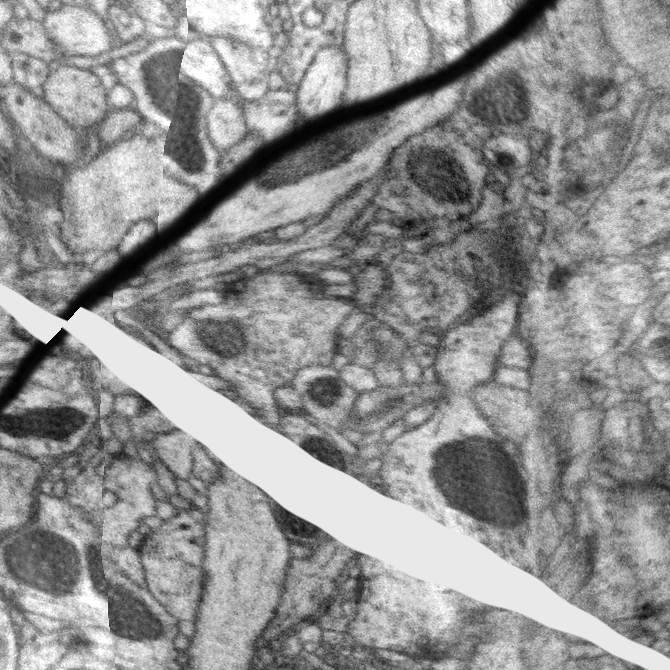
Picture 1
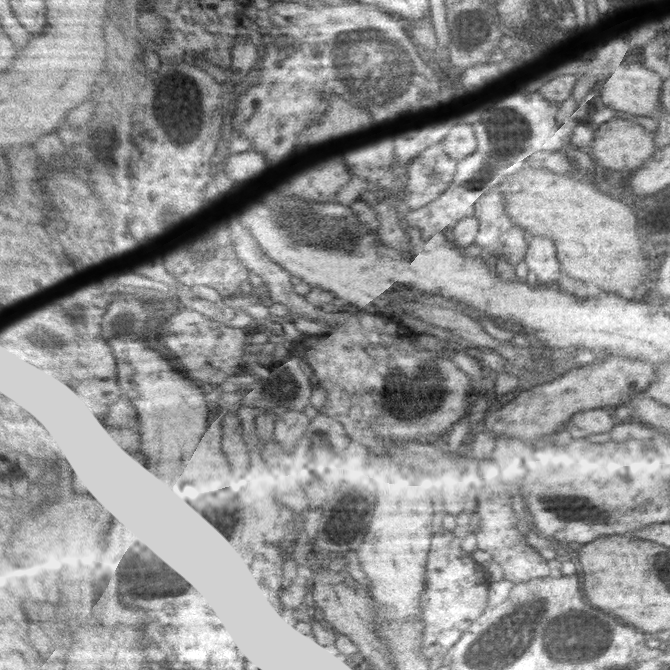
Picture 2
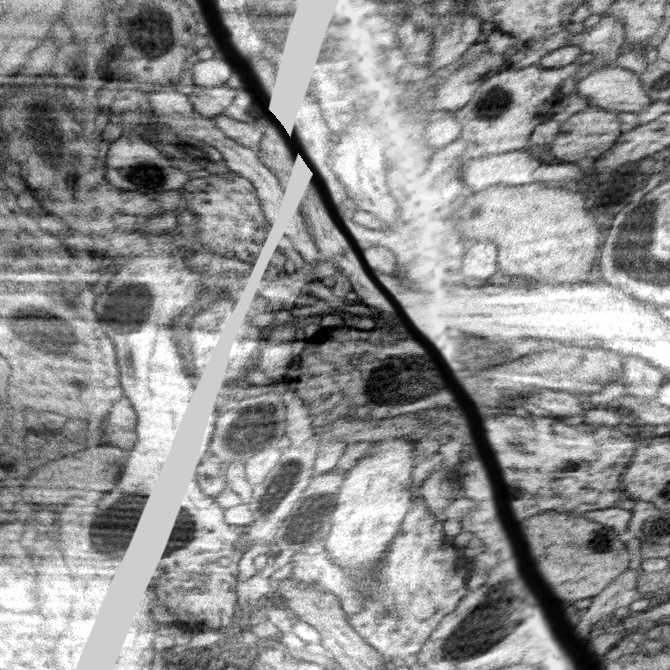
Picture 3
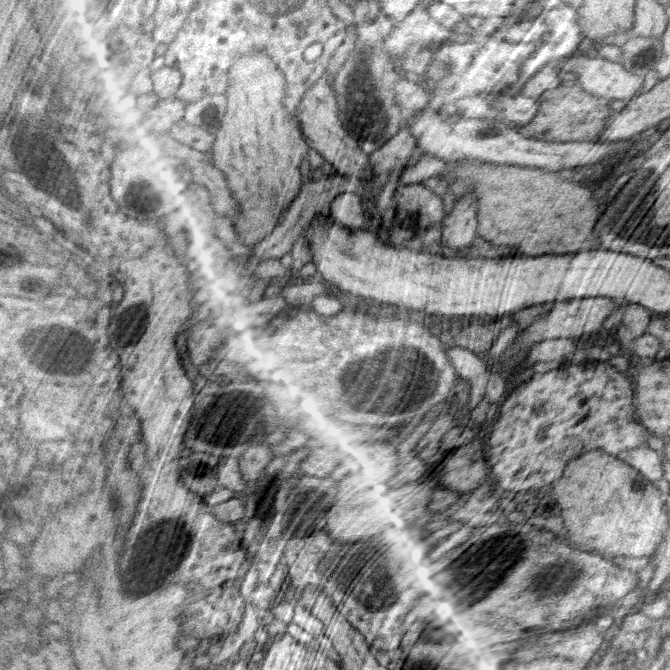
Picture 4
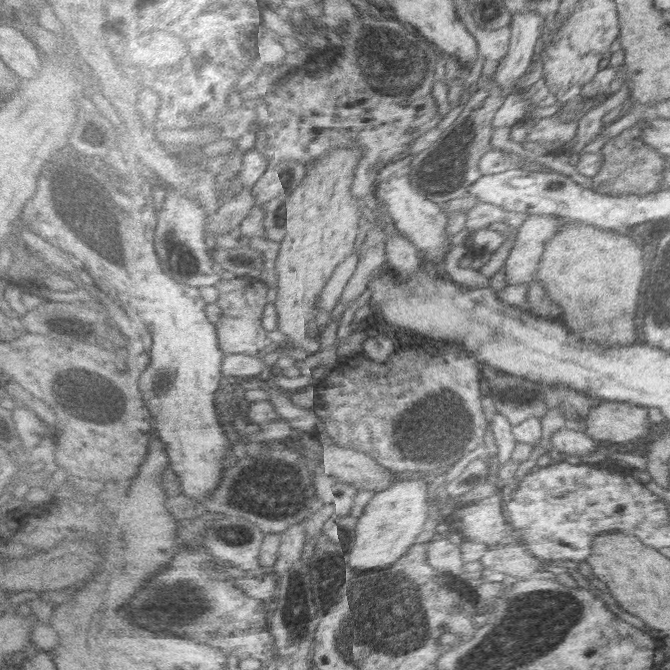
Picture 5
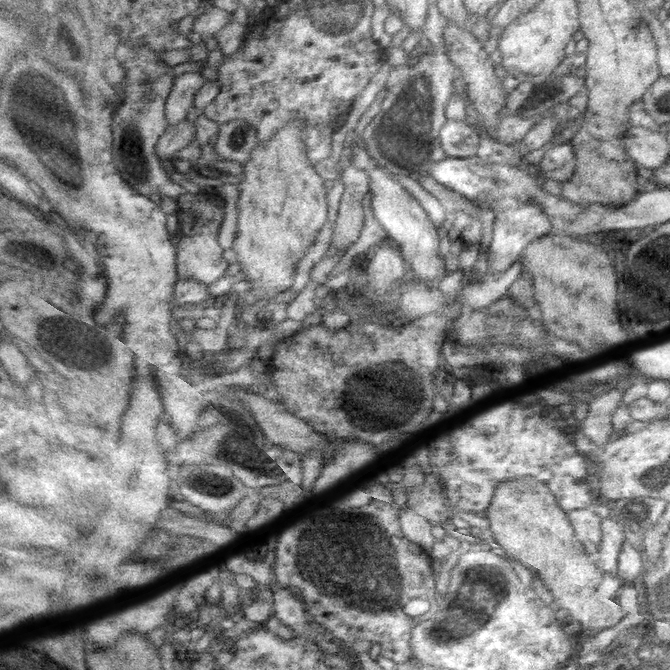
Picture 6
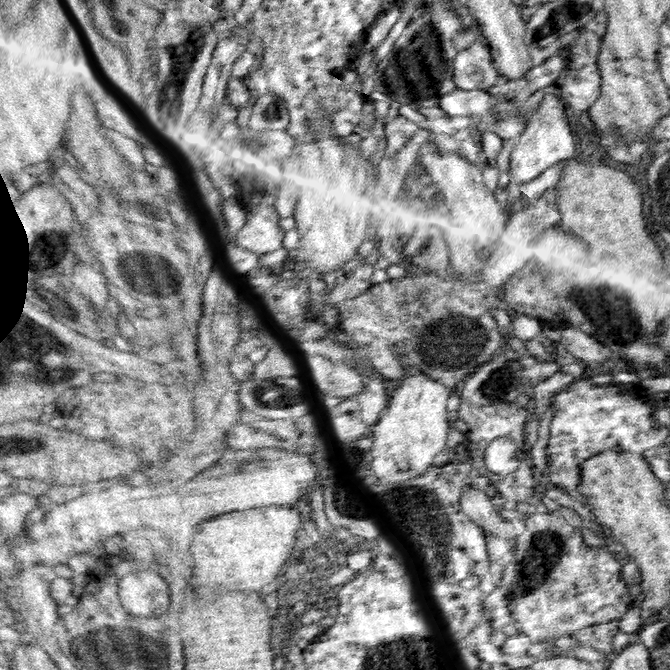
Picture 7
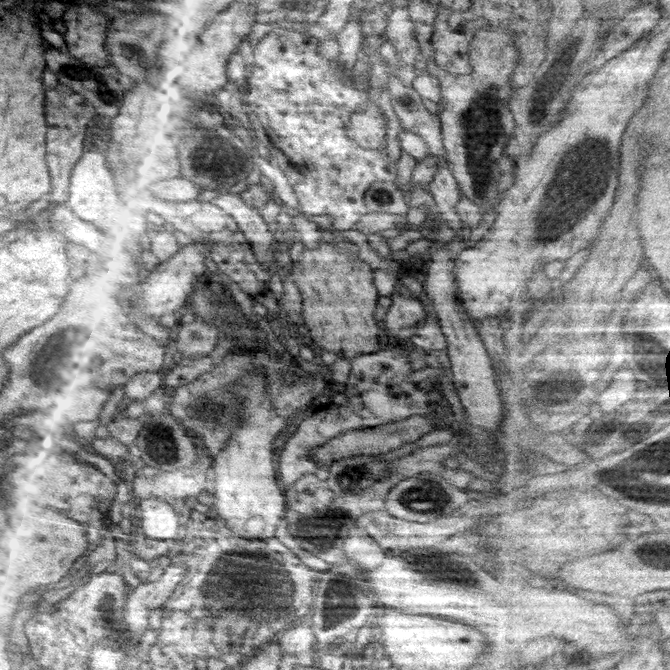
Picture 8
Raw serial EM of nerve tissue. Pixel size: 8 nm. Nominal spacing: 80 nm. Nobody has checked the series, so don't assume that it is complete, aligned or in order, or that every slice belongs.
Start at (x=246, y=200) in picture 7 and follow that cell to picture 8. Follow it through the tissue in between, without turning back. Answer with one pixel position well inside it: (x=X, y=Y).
(x=405, y=310)

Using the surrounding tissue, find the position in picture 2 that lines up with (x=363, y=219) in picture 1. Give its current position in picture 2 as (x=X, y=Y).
(x=267, y=293)

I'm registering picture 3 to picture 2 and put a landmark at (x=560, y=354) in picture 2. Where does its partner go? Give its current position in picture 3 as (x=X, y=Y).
(x=511, y=341)

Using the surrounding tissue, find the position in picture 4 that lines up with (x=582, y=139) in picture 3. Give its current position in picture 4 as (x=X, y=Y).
(x=561, y=121)

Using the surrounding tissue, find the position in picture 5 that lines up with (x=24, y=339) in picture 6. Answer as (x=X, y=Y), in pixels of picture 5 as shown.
(x=40, y=395)

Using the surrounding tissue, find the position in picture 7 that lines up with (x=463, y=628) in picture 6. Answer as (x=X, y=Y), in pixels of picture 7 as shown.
(x=520, y=597)

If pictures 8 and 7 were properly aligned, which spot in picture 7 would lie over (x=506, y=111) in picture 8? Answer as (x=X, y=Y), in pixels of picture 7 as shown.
(x=157, y=20)

